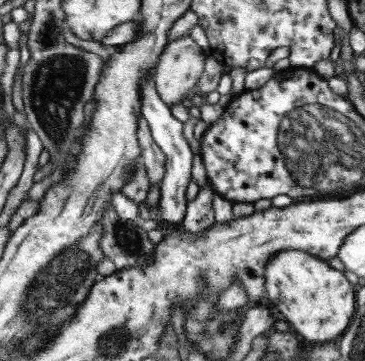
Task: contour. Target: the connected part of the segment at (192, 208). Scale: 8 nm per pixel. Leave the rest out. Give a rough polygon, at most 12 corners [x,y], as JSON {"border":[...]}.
{"border":[[210,185],[187,201],[180,229],[207,232],[214,224]]}

